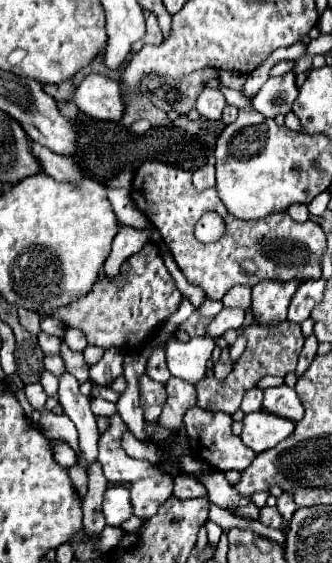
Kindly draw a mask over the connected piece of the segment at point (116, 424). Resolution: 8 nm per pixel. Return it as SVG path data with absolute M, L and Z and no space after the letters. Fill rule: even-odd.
M113 415L111 417L111 425L109 429L101 435L101 465L103 465L103 473L105 479L109 483L115 485L127 485L131 491L131 501L133 501L133 515L139 517L141 521L153 517L153 513L157 513L159 505L171 497L171 489L173 489L173 479L171 475L159 471L155 465L147 463L147 461L137 461L131 459L123 447L121 447L121 435L127 431L127 425L121 421L121 415Z

